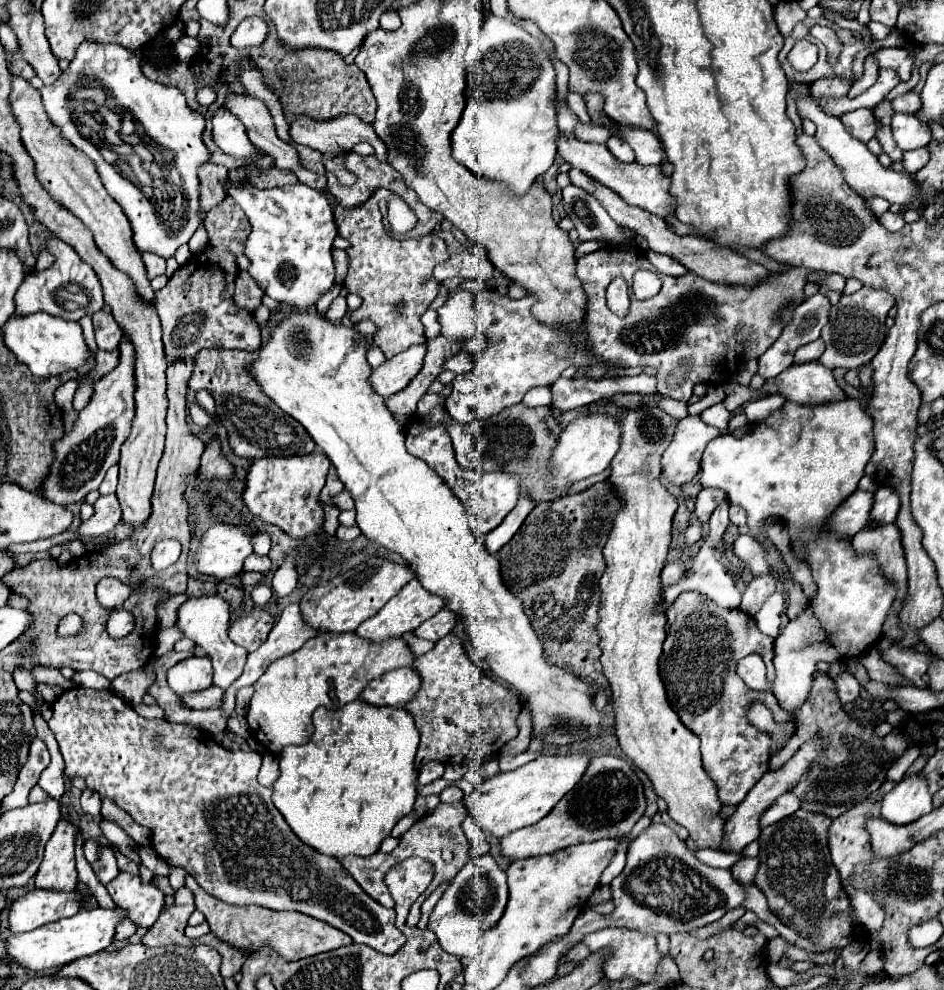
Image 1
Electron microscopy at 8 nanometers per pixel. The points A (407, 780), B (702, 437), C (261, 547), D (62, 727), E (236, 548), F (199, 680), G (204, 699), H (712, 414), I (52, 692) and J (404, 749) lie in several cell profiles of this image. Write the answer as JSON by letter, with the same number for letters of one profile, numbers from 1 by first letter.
{"A":1,"B":2,"C":3,"D":4,"E":5,"F":6,"G":7,"H":8,"I":9,"J":1}

